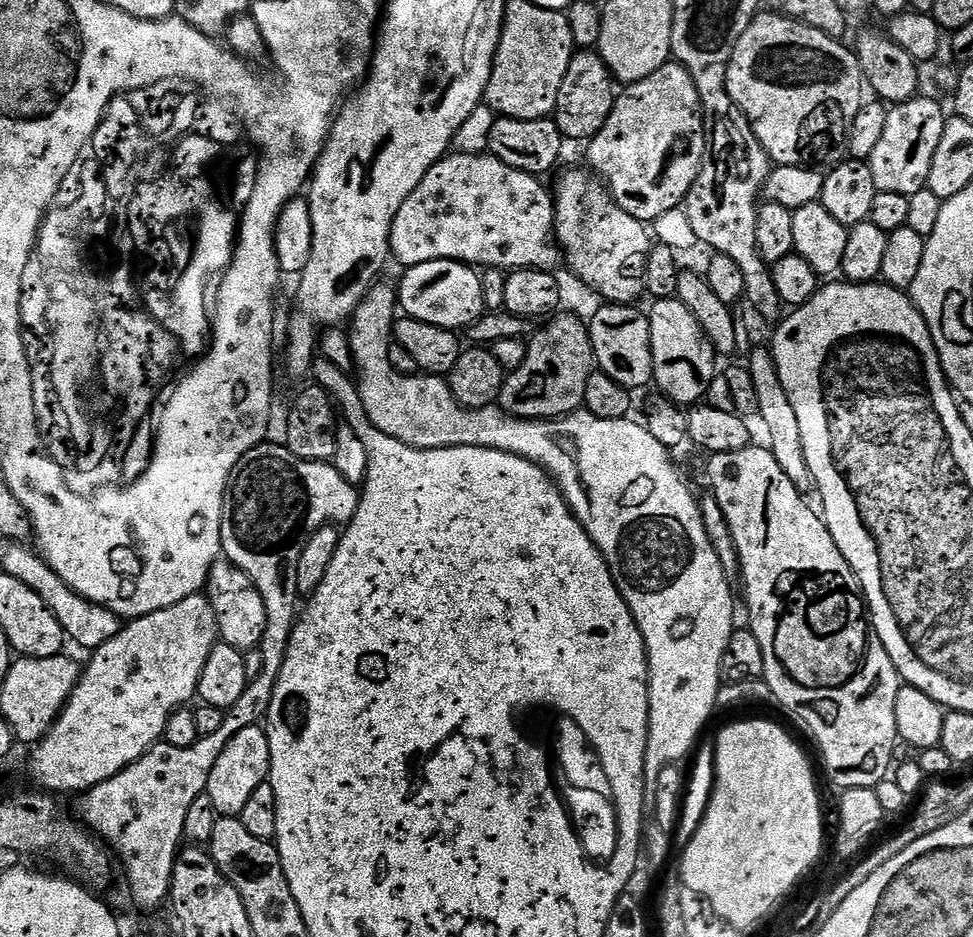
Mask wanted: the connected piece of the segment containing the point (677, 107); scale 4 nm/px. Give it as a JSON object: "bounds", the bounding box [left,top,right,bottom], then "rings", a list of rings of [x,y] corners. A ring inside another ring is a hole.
{"bounds":[587,62,708,222],"rings":[[[669,62],[654,70],[650,78],[642,78],[642,82],[627,85],[623,91],[617,95],[610,110],[610,118],[606,118],[602,130],[598,130],[598,134],[587,141],[587,167],[602,177],[607,191],[608,188],[612,191],[611,199],[622,210],[626,210],[626,214],[645,222],[655,222],[662,218],[662,214],[683,205],[698,178],[704,153],[708,150],[698,86],[694,86],[690,70]]]}

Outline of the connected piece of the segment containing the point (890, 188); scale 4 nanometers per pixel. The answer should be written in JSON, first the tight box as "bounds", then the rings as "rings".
{"bounds":[870,98,946,197],"rings":[[[913,98],[905,104],[895,105],[888,113],[886,131],[882,133],[870,161],[878,192],[910,197],[928,186],[934,150],[938,150],[938,142],[942,142],[946,113],[940,109],[938,101],[920,99]]]}

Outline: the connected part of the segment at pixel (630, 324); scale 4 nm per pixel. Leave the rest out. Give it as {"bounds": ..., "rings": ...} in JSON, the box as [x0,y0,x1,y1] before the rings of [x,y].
{"bounds":[587,304,653,390],"rings":[[[632,304],[603,305],[587,321],[588,333],[592,339],[592,355],[599,371],[604,372],[623,388],[637,390],[653,383],[652,343],[650,342],[650,322],[647,315],[639,312]]]}

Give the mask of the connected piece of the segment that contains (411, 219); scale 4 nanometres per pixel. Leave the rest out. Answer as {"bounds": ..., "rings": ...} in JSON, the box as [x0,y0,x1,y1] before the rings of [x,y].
{"bounds":[390,150,562,272],"rings":[[[459,150],[445,154],[426,178],[414,186],[414,194],[402,202],[402,210],[398,210],[390,230],[391,255],[404,268],[435,260],[457,260],[484,270],[540,268],[552,272],[562,264],[562,253],[554,239],[556,205],[553,193],[549,189],[547,192],[540,183],[532,173],[506,166],[506,162],[491,154]]]}

